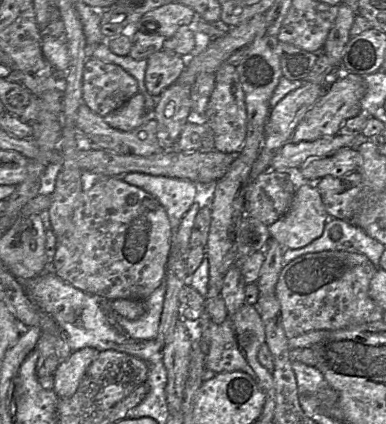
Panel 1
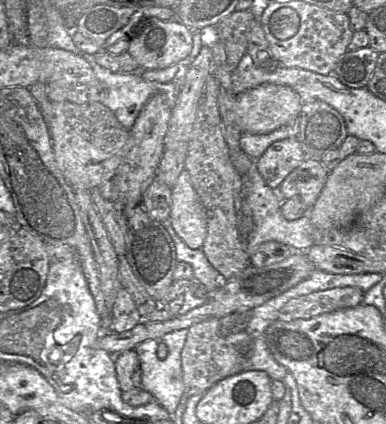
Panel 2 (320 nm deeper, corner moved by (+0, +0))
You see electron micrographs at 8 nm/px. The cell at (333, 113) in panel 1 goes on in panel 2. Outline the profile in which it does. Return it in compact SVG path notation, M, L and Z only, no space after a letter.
M286 138L272 143L255 160L258 172L265 183L277 190L285 177L306 159L298 138Z

